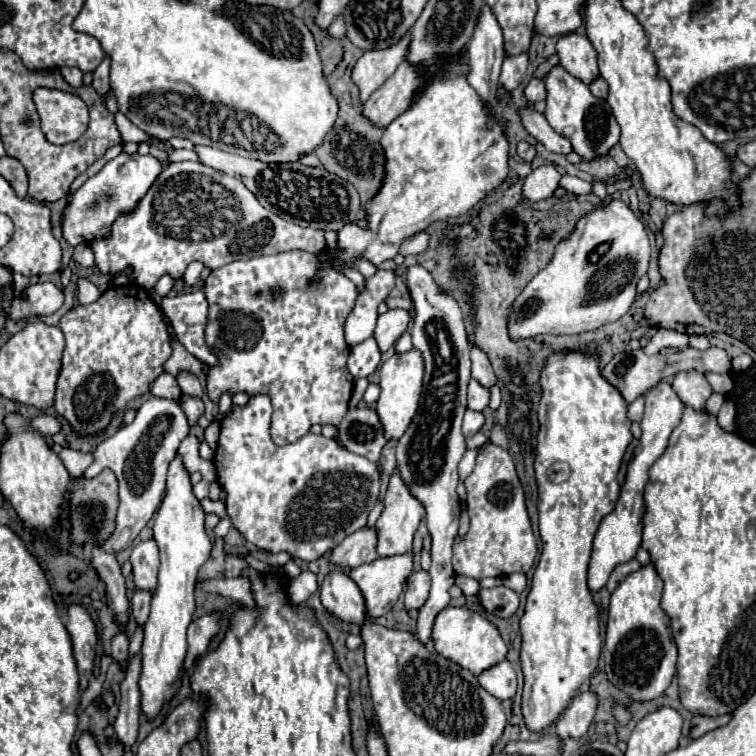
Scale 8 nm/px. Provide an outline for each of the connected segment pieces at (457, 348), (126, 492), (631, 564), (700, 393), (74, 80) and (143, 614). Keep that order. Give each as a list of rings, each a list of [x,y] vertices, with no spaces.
[[[422,265],[406,267],[406,283],[408,283],[408,289],[412,293],[412,301],[414,301],[414,323],[410,327],[410,335],[412,335],[414,349],[420,351],[422,359],[424,359],[424,389],[422,389],[418,413],[412,419],[410,427],[406,429],[404,437],[396,445],[396,459],[398,459],[400,475],[406,481],[406,485],[410,487],[412,495],[418,501],[422,501],[422,505],[426,507],[426,525],[428,525],[428,531],[432,535],[432,567],[428,571],[430,579],[432,579],[432,587],[430,587],[428,601],[420,609],[418,631],[416,631],[416,637],[422,643],[426,643],[430,639],[436,615],[450,603],[448,589],[454,583],[452,547],[454,547],[454,537],[458,533],[458,517],[460,517],[460,499],[456,495],[456,485],[460,481],[458,479],[458,463],[466,451],[464,435],[462,435],[462,417],[466,411],[466,387],[468,387],[468,381],[472,375],[470,375],[470,351],[468,351],[470,345],[468,345],[464,315],[462,315],[462,309],[458,307],[458,303],[454,301],[454,297],[442,293],[438,289],[438,285],[434,283],[432,275]]]
[[[148,397],[140,405],[134,421],[116,431],[116,435],[104,439],[98,449],[94,451],[94,463],[86,469],[84,477],[94,477],[102,469],[112,469],[118,479],[118,515],[116,515],[116,529],[114,535],[104,543],[104,549],[110,553],[118,553],[130,547],[138,533],[146,527],[154,511],[158,509],[164,497],[166,485],[166,469],[168,459],[176,453],[182,439],[190,433],[188,419],[176,401],[168,401],[162,397]]]
[[[632,559],[632,561],[626,561],[626,563],[620,563],[618,567],[614,567],[614,571],[612,571],[612,575],[610,575],[610,579],[608,579],[608,583],[606,583],[606,589],[612,593],[616,587],[618,587],[618,583],[628,575],[628,573],[632,573],[632,571],[636,571],[640,567],[640,563],[636,561],[636,559]]]
[[[694,369],[678,373],[672,381],[672,387],[678,393],[678,397],[682,399],[682,403],[690,405],[694,409],[704,409],[704,403],[712,393],[712,387],[710,387],[706,375],[700,371],[694,371]]]
[[[60,67],[58,69],[60,71],[60,75],[66,79],[66,83],[70,85],[70,87],[82,87],[84,85],[84,81],[82,81],[82,73],[76,69],[76,67]]]
[[[136,591],[132,595],[132,619],[136,621],[138,627],[144,627],[146,619],[148,619],[148,613],[150,613],[150,599],[152,595],[148,591]]]

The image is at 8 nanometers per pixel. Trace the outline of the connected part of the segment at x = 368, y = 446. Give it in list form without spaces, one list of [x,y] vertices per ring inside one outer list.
[[[356,407],[346,411],[338,427],[338,439],[348,451],[362,455],[374,463],[378,461],[380,451],[386,445],[380,419],[376,411],[368,407]]]

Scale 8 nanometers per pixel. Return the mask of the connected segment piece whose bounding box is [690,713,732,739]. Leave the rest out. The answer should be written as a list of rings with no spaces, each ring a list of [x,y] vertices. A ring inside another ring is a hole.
[[[730,713],[726,715],[718,715],[718,717],[706,717],[706,715],[694,715],[692,719],[692,731],[690,731],[690,739],[698,739],[702,737],[704,733],[712,731],[712,729],[718,729],[722,725],[726,725],[730,721]]]

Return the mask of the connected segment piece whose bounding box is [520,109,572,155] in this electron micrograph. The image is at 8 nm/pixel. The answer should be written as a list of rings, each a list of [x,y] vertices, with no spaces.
[[[524,109],[520,111],[522,115],[522,123],[526,127],[526,131],[536,139],[540,141],[548,151],[554,151],[554,153],[572,153],[572,147],[570,147],[570,141],[562,135],[558,135],[546,121],[546,117],[542,113],[536,113],[534,109]]]

